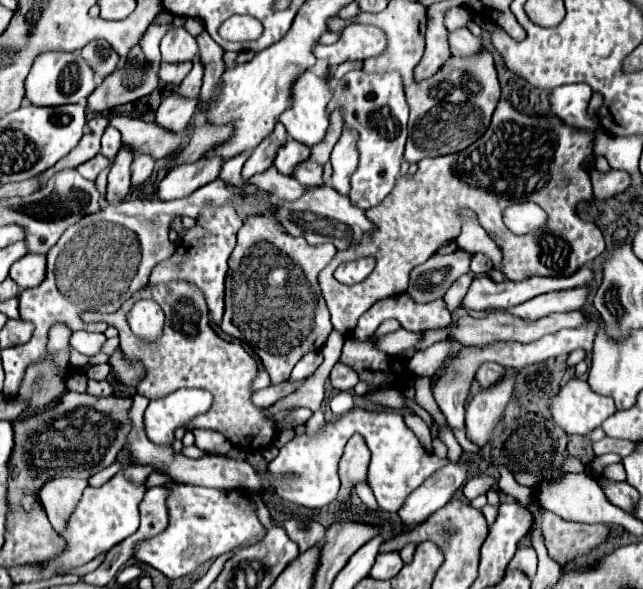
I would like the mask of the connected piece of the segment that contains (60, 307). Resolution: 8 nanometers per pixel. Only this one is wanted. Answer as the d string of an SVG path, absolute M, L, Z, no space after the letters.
M215 180L211 184L205 184L203 188L195 190L191 196L181 198L181 200L171 200L171 202L163 202L163 200L155 200L155 198L135 198L135 200L125 200L119 204L109 204L107 208L99 210L97 214L91 216L83 216L83 220L79 220L79 224L73 224L71 228L67 228L67 232L59 238L59 242L47 252L47 276L45 280L29 290L23 290L19 296L19 314L23 320L33 322L35 324L35 332L31 336L31 340L27 344L9 348L1 352L3 358L3 368L5 368L5 386L3 386L3 396L15 398L19 384L23 380L25 368L39 360L43 354L47 354L45 344L47 344L47 330L51 324L55 322L65 322L71 330L85 330L85 332L105 332L109 324L105 322L91 322L85 324L81 320L83 312L99 312L99 314L111 314L117 312L125 300L129 300L135 292L139 292L139 288L145 288L151 276L151 270L167 260L173 252L175 252L175 244L169 242L167 234L169 234L169 222L175 216L191 216L197 218L199 212L207 206L219 206L219 204L231 204L241 216L249 216L249 214L275 214L275 202L271 200L271 196L267 196L267 192L259 192L259 188L251 190L251 184L245 182L247 188L243 188L243 196L239 196L239 192L231 192L231 184L223 184L223 180Z

